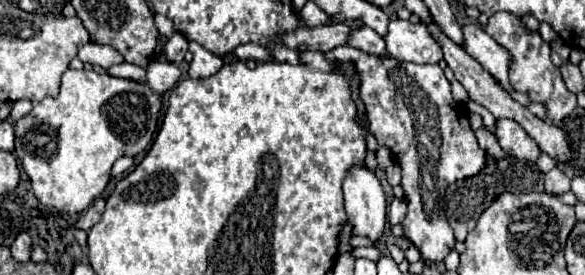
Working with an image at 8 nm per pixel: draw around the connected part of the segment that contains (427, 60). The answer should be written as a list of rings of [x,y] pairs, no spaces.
[[[391,20],[387,36],[383,36],[387,56],[395,60],[409,60],[415,64],[431,64],[443,58],[439,44],[429,36],[425,24],[411,24],[407,20]]]

